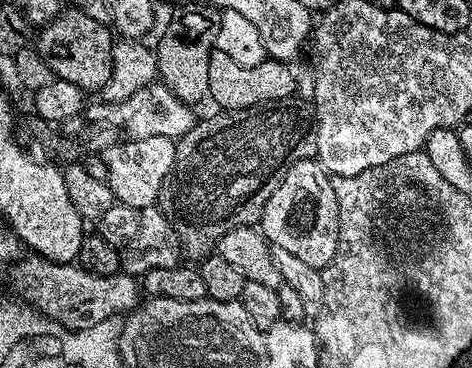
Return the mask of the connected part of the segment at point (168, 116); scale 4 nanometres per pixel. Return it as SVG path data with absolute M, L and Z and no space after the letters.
M155 80L121 103L104 100L97 100L93 104L88 103L83 116L88 123L102 124L122 131L124 137L129 140L153 137L169 137L177 140L180 136L184 136L195 123L193 112L194 109L190 105L177 98L160 81Z

